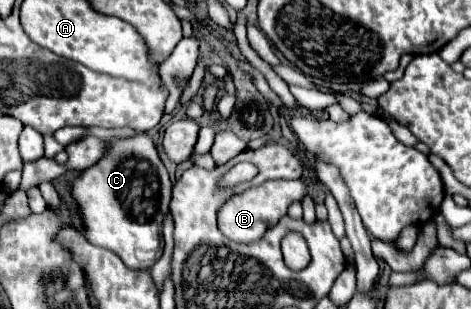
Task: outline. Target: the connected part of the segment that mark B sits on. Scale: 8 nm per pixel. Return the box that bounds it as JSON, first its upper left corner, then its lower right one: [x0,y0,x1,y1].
[218,179,306,243]

